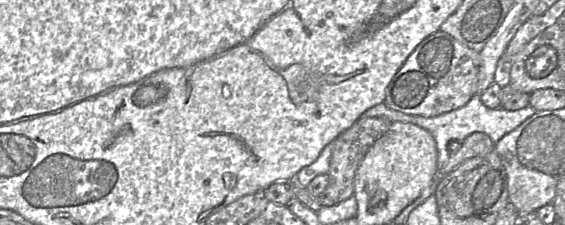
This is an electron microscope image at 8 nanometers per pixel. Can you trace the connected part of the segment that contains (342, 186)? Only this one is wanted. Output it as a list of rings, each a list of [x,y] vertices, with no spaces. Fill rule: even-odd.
[[[369,117],[359,118],[350,128],[341,133],[333,141],[333,150],[330,159],[329,184],[317,196],[322,206],[334,206],[350,198],[354,194],[354,178],[356,171],[368,150],[391,127],[392,122],[386,118]]]

